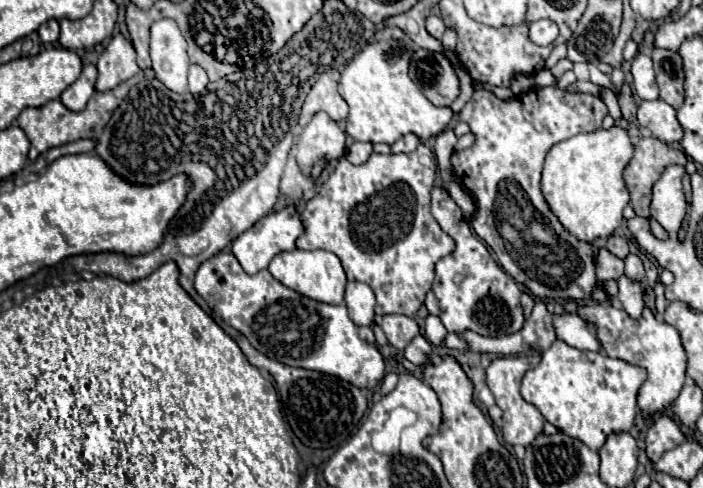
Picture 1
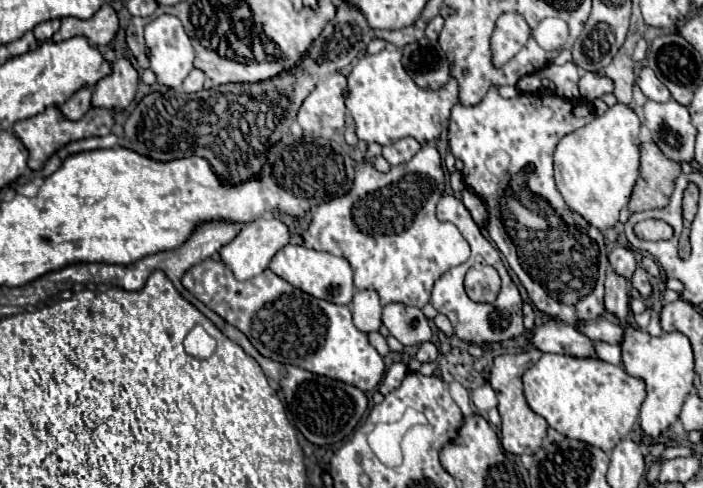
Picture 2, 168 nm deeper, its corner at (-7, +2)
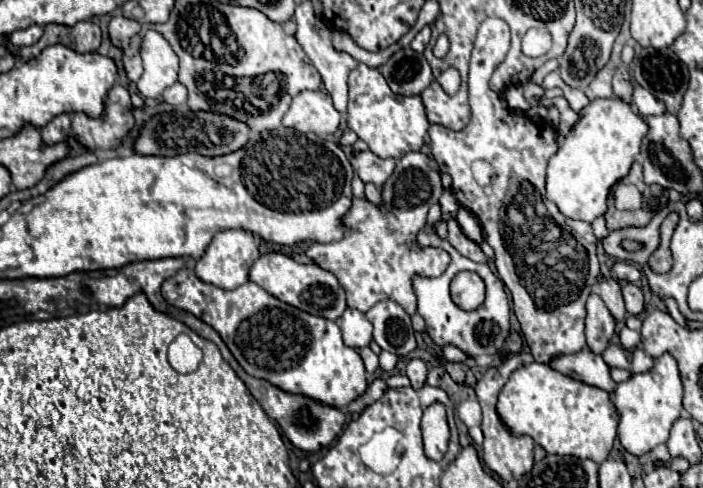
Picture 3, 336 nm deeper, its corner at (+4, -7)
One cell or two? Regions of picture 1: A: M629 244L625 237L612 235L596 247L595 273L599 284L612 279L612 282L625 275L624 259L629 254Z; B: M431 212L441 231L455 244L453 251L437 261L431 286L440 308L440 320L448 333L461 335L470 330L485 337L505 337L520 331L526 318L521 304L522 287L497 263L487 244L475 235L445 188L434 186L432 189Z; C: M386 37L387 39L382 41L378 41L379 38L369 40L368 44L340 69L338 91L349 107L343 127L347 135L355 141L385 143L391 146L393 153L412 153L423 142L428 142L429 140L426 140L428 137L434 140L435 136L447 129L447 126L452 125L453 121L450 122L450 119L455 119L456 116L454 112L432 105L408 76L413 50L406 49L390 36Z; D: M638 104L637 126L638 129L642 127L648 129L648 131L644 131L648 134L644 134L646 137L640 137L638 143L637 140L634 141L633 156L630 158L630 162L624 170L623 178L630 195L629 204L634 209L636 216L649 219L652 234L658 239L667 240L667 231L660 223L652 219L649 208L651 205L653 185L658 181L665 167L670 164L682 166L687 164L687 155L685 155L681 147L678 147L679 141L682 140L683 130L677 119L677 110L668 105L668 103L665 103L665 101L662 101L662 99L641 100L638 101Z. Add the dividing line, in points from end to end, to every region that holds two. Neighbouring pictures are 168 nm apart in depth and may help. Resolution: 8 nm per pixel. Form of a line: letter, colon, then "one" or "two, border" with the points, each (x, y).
A: two, border (603, 243), (613, 253), (623, 260)
B: one
C: two, border (422, 142), (415, 134), (407, 132), (391, 146)
D: two, border (647, 134), (662, 139), (677, 146)

